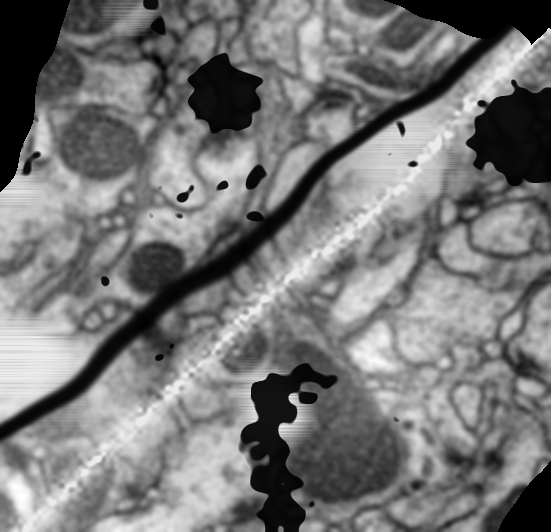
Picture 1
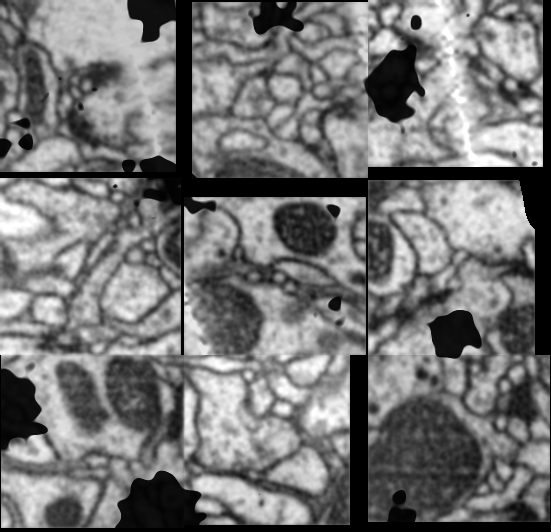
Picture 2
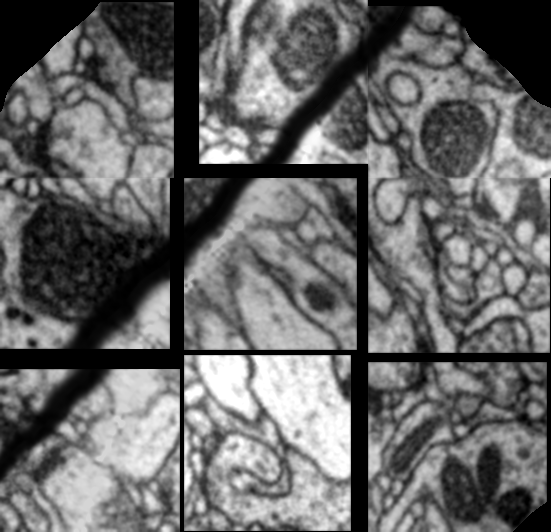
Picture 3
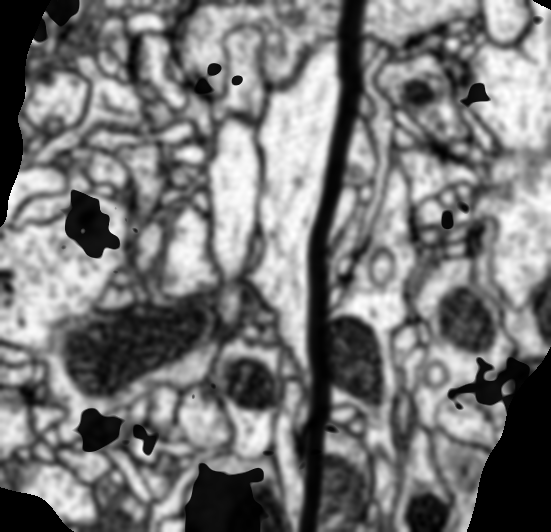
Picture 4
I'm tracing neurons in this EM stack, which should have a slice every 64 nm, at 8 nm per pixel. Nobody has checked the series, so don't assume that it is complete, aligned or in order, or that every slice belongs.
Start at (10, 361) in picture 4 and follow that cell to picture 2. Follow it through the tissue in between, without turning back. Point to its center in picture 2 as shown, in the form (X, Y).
(456, 370)

